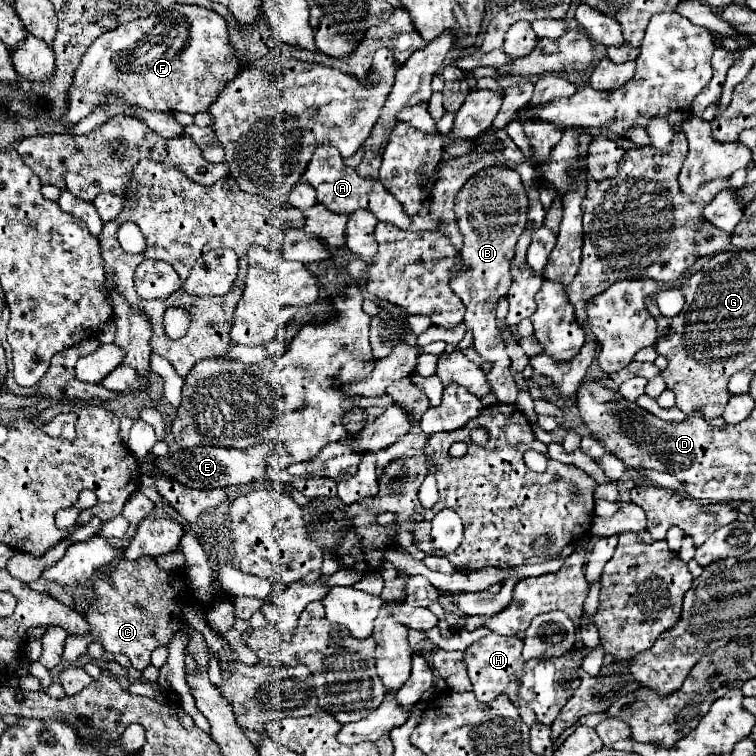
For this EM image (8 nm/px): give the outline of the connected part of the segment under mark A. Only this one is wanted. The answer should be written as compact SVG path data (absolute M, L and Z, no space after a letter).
M318 146L312 154L312 160L308 162L300 182L306 182L310 186L314 186L316 194L318 194L318 202L324 204L328 210L332 212L342 212L342 214L350 214L358 208L370 210L378 220L386 220L392 222L394 226L402 228L402 230L436 230L438 220L430 218L430 216L414 216L408 218L402 212L402 204L398 204L398 200L376 180L376 178L368 178L368 176L360 176L354 168L344 166L342 156L336 148L332 146Z

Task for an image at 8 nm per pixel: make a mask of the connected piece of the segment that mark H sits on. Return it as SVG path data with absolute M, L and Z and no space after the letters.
M490 634L480 638L466 648L466 668L474 694L478 700L494 700L494 696L506 694L516 708L530 708L536 712L538 722L552 724L558 712L564 708L566 700L574 694L574 688L580 684L578 668L580 660L572 654L554 658L554 660L522 660L520 638L518 636L498 636Z

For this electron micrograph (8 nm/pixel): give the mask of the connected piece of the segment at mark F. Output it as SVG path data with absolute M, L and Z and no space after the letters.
M172 4L170 10L164 14L156 16L146 16L132 20L130 24L122 24L114 30L104 32L98 36L82 56L80 64L74 70L72 84L68 88L66 96L66 110L58 118L64 124L76 124L82 118L86 118L110 92L120 92L126 96L126 100L138 104L140 108L146 110L156 110L156 112L188 112L188 114L198 114L206 112L208 106L218 98L226 82L230 82L240 66L238 60L240 56L232 54L234 48L230 46L228 40L228 26L226 20L200 6L186 6L186 4Z

